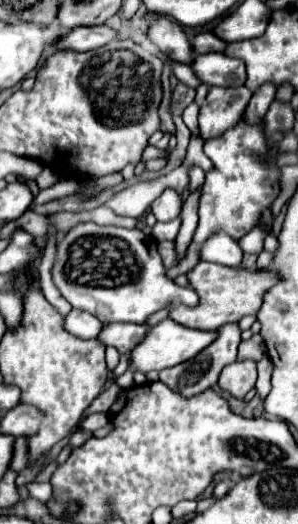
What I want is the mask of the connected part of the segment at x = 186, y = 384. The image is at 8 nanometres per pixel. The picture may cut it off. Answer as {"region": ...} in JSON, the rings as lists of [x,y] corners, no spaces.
{"region":[[[227,324],[227,326],[221,326],[219,330],[219,336],[217,336],[217,342],[213,342],[211,346],[207,346],[201,354],[197,354],[195,358],[183,362],[183,364],[177,364],[173,368],[165,368],[159,372],[159,380],[163,384],[167,384],[173,392],[179,392],[181,396],[185,398],[191,398],[191,396],[197,396],[201,394],[203,390],[207,388],[213,388],[217,384],[217,378],[219,378],[219,372],[223,370],[223,366],[231,364],[237,360],[237,346],[241,342],[241,330],[237,324]]]}

